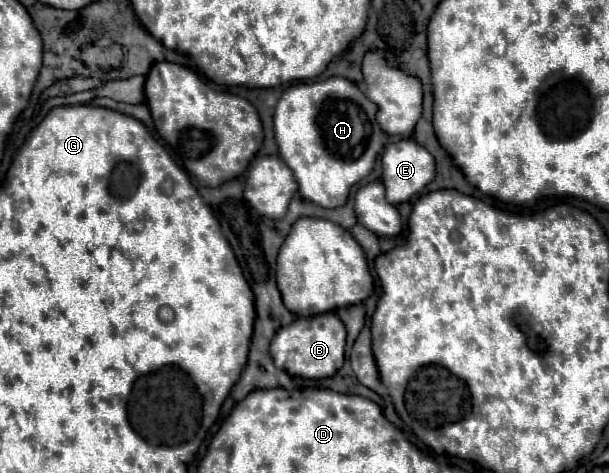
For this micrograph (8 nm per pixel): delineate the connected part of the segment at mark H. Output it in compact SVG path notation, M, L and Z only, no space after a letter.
M345 77L289 87L277 101L273 123L281 159L291 167L303 199L321 207L345 205L349 191L365 179L383 147L383 131L375 119L377 105Z

